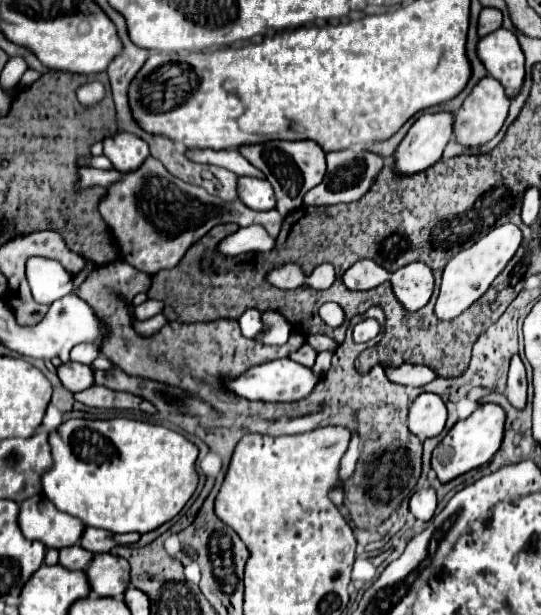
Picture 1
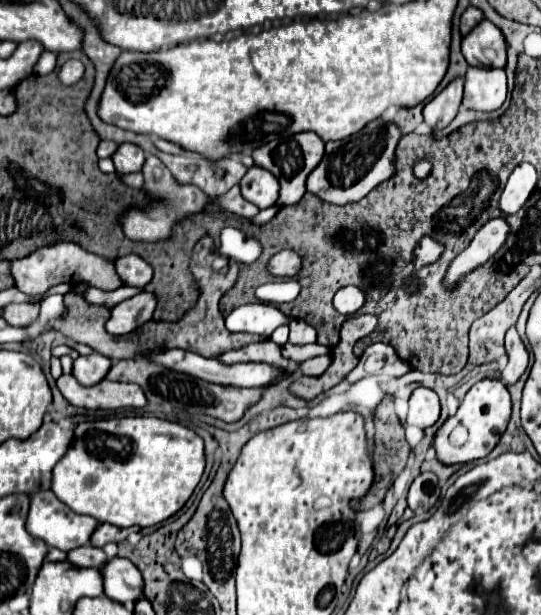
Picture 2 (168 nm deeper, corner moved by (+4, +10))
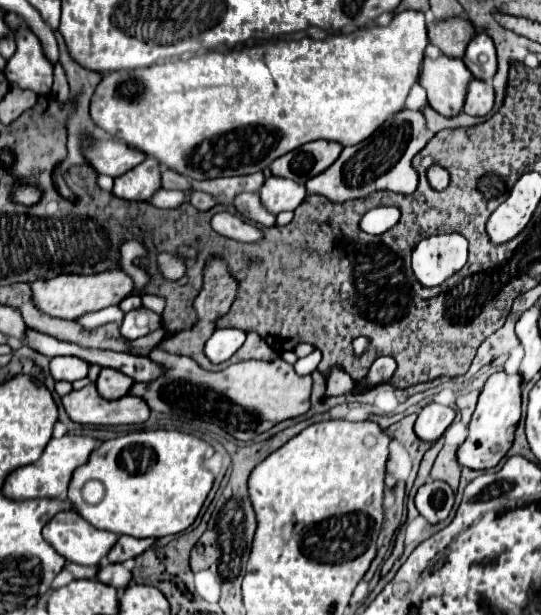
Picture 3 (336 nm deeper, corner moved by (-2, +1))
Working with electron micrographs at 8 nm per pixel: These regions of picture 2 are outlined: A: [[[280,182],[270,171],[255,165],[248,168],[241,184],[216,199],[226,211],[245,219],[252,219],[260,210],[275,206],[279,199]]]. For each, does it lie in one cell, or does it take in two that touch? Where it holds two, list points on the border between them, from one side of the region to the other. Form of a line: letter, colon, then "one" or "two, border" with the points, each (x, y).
A: two, border (240, 185), (241, 195), (260, 209)

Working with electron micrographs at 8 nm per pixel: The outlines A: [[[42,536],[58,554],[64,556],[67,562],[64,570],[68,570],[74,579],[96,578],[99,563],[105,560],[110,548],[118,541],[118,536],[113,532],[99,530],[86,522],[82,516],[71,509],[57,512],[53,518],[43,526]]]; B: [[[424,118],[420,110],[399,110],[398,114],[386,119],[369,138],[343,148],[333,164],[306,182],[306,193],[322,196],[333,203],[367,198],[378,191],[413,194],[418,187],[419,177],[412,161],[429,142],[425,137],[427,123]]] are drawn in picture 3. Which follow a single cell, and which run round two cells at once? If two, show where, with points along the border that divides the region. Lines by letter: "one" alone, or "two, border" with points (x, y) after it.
A: two, border (67, 562), (88, 566), (94, 565), (96, 567)
B: one

